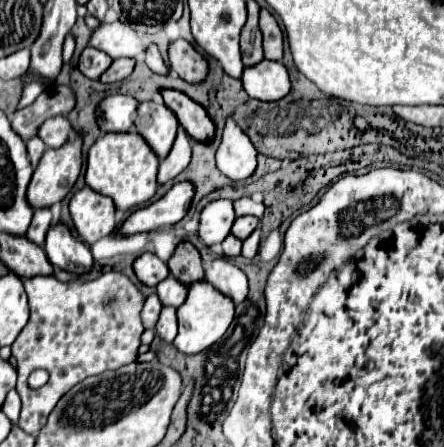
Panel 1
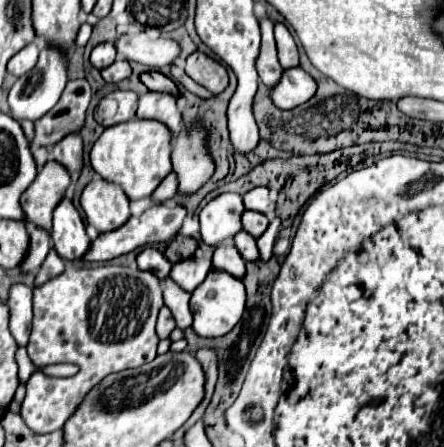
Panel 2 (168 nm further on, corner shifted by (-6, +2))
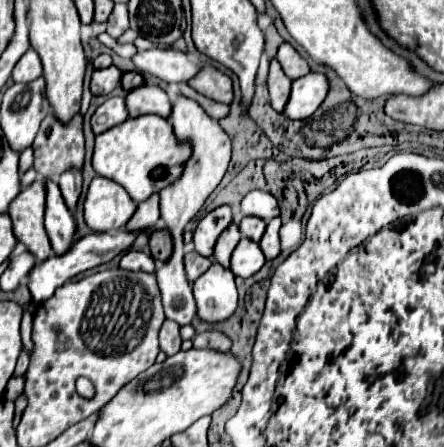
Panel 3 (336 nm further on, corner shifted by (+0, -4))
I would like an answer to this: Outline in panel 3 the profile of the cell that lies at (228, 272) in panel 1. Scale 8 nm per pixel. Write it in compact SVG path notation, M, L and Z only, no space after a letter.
M238 219L224 231L224 235L220 235L220 239L216 241L216 247L214 247L214 255L212 259L222 265L224 269L230 269L230 257L232 257L232 251L234 247L238 245L240 241L240 231L238 231Z

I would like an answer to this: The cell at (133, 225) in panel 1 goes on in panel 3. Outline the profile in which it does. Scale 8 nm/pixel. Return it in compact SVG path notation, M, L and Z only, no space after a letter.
M120 229L120 231L116 231L116 233L90 233L90 235L82 237L82 239L78 239L78 241L70 247L70 251L68 251L66 255L62 255L62 257L58 257L58 255L48 257L44 263L40 263L40 265L36 265L36 267L32 269L32 273L30 273L30 285L28 285L28 287L30 287L30 293L32 293L32 299L36 297L36 303L46 301L48 297L54 295L54 291L56 291L66 279L72 279L72 277L78 275L78 273L84 273L84 271L88 271L88 269L94 269L94 267L98 267L98 265L102 265L102 263L112 261L118 253L128 251L128 249L136 243L136 239L138 239L140 235L148 235L148 233L150 233L150 231L128 231L128 229Z

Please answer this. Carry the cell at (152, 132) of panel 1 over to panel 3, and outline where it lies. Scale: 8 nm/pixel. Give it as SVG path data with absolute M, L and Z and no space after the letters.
M142 85L134 91L130 91L126 95L126 107L130 111L130 117L138 117L138 115L160 115L164 119L168 119L168 115L172 113L172 103L166 95L166 91L162 91L156 85Z

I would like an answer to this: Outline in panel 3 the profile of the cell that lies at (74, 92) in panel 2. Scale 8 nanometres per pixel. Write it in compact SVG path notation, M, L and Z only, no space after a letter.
M48 113L32 143L32 149L34 169L46 179L56 179L70 167L82 169L82 113L76 113L68 123L60 123L60 119L54 119L54 113Z

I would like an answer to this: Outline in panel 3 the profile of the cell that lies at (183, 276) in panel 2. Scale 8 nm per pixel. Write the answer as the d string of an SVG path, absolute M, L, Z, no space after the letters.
M196 251L192 253L186 253L184 255L184 267L186 267L186 277L188 277L188 283L194 283L208 267L212 265L212 261L208 257L202 257L198 255Z

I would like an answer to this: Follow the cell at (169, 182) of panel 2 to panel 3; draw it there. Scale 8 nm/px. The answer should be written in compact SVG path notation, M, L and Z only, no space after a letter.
M150 195L146 201L142 201L132 215L132 219L126 223L126 229L152 229L160 221L160 209L158 209L158 195Z

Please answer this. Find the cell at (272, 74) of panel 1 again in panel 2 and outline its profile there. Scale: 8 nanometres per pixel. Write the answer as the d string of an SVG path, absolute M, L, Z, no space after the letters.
M294 67L294 69L286 69L282 81L278 83L278 89L270 89L270 97L274 105L280 109L294 109L310 101L316 89L318 89L316 81L304 69Z

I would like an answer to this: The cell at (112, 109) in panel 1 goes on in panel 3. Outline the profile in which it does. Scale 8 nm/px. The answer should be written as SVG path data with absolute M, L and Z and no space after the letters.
M110 97L108 101L104 101L92 115L92 131L98 135L98 133L104 133L108 131L110 127L114 125L120 125L128 119L128 109L126 109L126 103L122 97Z

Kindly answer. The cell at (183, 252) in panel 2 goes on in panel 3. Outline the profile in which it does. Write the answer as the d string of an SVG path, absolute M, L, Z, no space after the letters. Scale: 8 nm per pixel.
M168 229L152 231L150 235L150 251L156 261L166 261L172 255L172 235Z

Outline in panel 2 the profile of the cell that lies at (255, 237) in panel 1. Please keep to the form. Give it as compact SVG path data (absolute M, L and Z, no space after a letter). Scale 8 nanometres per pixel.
M274 217L268 225L268 229L262 233L262 237L258 237L258 249L260 249L260 257L262 261L268 261L272 257L272 249L274 249L274 241L278 237L280 231L280 217Z

